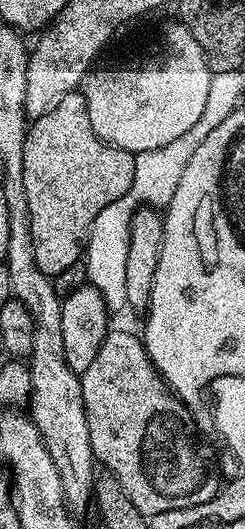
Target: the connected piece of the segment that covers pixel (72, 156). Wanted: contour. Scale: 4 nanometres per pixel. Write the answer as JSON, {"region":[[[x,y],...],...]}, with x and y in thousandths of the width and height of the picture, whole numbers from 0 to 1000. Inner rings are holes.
{"region":[[[335,174],[265,180],[216,210],[139,223],[122,231],[102,263],[102,367],[118,388],[118,422],[131,433],[139,488],[163,512],[224,526],[265,505],[327,499],[355,454],[380,429],[380,414],[478,376],[506,372],[543,353],[551,291],[437,274],[380,248],[363,233],[363,202],[347,202]]]}

